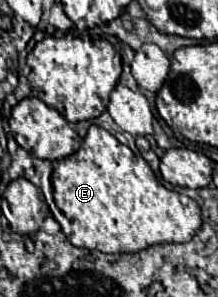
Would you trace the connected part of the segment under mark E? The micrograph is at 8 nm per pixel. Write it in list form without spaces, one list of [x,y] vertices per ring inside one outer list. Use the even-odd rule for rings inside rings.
[[[92,124],[82,146],[58,162],[52,172],[54,202],[72,222],[70,242],[108,254],[138,252],[168,242],[190,242],[202,228],[198,202],[166,190],[150,164],[120,144],[102,126]]]

